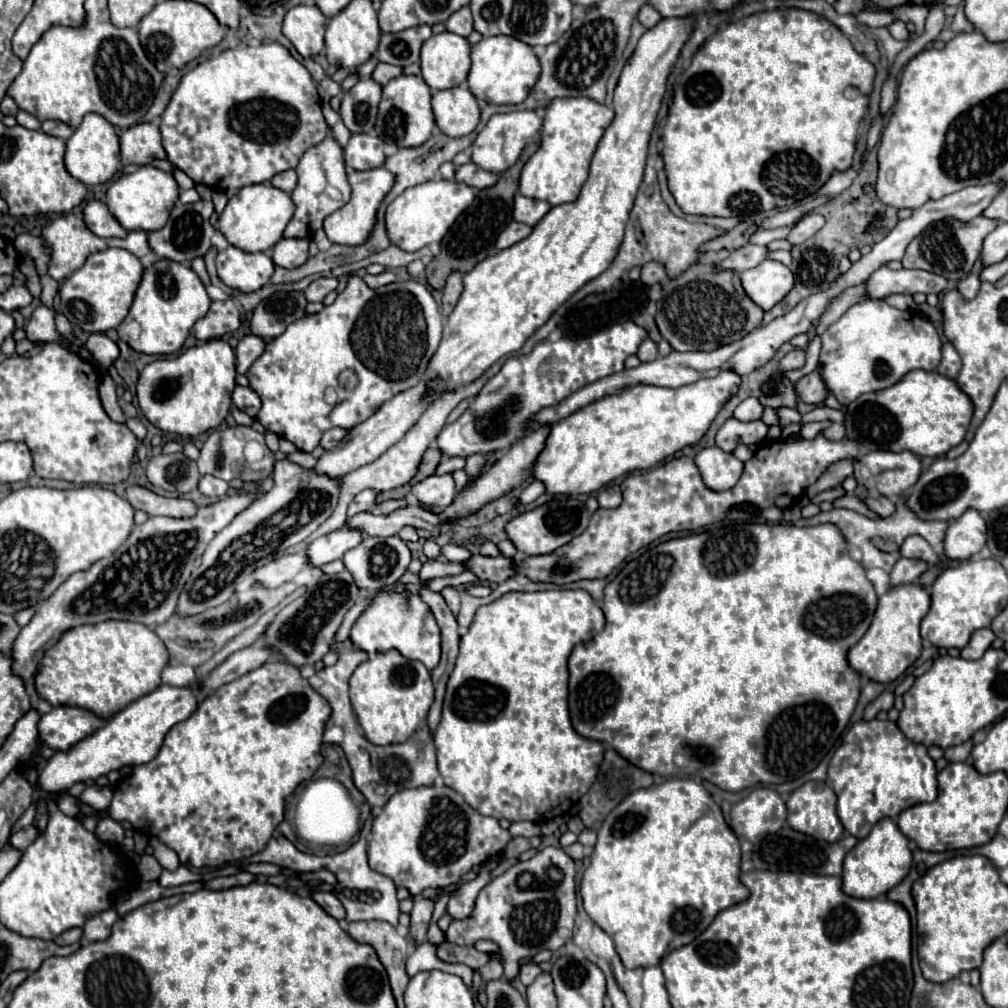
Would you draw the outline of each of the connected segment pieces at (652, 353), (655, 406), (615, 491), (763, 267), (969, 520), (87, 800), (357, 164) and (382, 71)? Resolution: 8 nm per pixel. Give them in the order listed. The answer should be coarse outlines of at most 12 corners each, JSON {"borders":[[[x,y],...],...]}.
{"borders":[[[650,338],[640,344],[640,362],[658,358],[656,344]],[[720,372],[634,386],[552,426],[532,476],[592,494],[696,444],[738,392]],[[618,484],[600,490],[596,498],[602,508],[616,508],[622,502]],[[774,260],[742,272],[748,298],[764,312],[794,286],[790,268]],[[966,510],[944,536],[944,556],[970,560],[986,544],[986,522]],[[86,786],[78,796],[94,810],[106,810],[112,800],[110,786]],[[352,134],[344,160],[354,170],[386,160],[378,136]],[[380,62],[372,80],[380,86],[402,74],[400,66]]]}

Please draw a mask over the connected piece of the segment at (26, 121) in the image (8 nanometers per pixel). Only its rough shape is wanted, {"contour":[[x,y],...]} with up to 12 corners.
{"contour":[[24,110],[16,114],[20,126],[28,130],[40,130],[32,114]]}

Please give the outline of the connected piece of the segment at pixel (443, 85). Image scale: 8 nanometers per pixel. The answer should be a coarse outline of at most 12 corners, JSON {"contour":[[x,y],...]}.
{"contour":[[442,32],[420,54],[432,90],[466,82],[470,44]]}

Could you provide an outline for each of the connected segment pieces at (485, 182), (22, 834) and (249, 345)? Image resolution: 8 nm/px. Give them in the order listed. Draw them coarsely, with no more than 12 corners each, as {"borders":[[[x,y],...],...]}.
{"borders":[[[468,162],[456,168],[454,182],[470,188],[490,188],[496,174]],[[34,826],[12,834],[8,844],[26,850],[38,836]],[[244,336],[236,346],[236,370],[244,374],[264,352],[260,336]]]}

